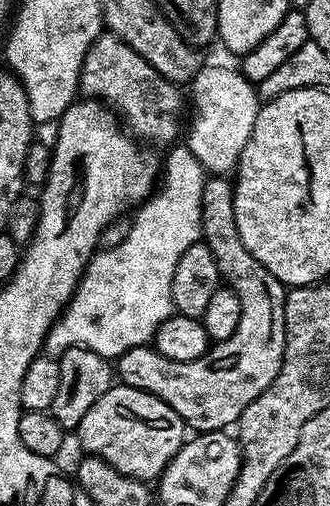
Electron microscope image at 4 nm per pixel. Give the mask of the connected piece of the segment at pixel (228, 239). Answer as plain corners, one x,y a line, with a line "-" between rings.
228,176
205,177
202,188
203,242
214,252
223,285
233,290
242,304
242,317
230,340
215,343
198,360
175,362
166,360
151,345
135,346
115,359
114,374
123,385
138,388
150,396
158,396
184,421
185,427
196,432
227,431
239,423
242,412
278,376
286,348
286,287
265,268
242,244
238,236
238,220
234,216
236,188

